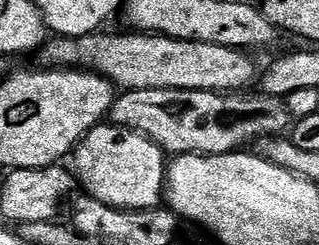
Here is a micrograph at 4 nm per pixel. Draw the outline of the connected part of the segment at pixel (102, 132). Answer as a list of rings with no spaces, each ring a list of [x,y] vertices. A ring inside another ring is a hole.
[[[103,123],[78,142],[72,154],[76,181],[85,196],[100,199],[117,209],[157,209],[163,204],[168,157],[163,149],[142,133]]]

